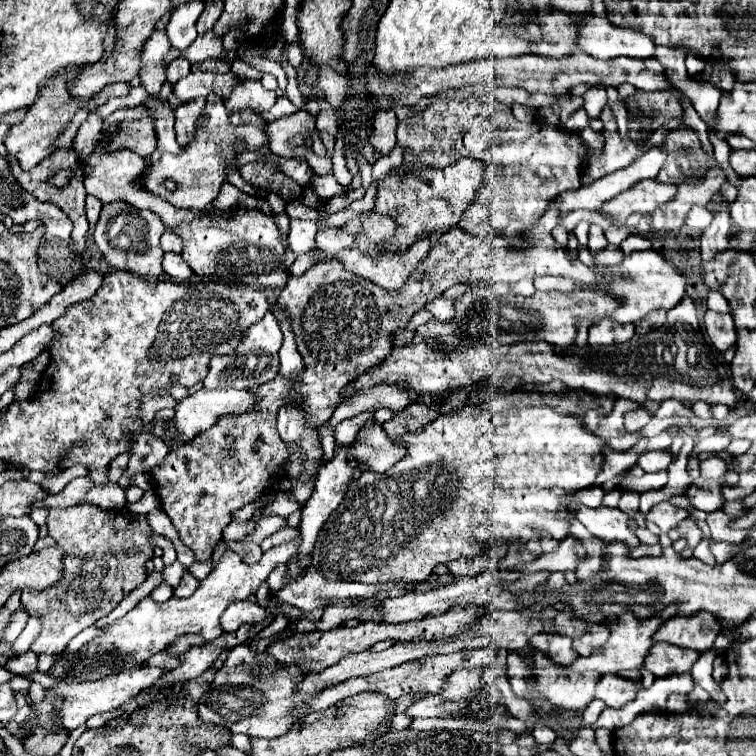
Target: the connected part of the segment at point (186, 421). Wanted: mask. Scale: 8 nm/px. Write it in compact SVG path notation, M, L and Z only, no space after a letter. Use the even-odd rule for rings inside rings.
M223 388L223 390L199 390L193 396L187 396L181 400L175 408L175 418L169 422L159 422L153 428L153 434L163 438L169 446L173 442L189 442L197 434L209 430L221 414L245 414L251 412L257 406L257 396L249 390L233 390L233 388Z

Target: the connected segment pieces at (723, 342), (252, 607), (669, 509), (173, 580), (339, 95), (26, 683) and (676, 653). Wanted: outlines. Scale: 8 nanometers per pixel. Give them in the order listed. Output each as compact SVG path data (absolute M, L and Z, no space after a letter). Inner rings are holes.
M713 310L705 312L705 330L719 352L733 348L737 342L737 330L733 326L731 314L719 314Z
M245 600L245 602L235 602L225 610L225 614L221 616L221 626L225 632L235 632L243 624L259 624L265 620L267 614L263 612L263 608L259 604L251 604Z
M661 502L661 504L657 504L655 508L651 508L651 512L647 514L647 518L653 520L653 523L665 533L668 533L669 530L677 526L681 520L685 520L687 516L689 516L689 512L687 512L685 508L679 508L679 506L675 506L675 504L671 504L671 502ZM669 522L671 522L671 526L669 526Z
M175 562L175 566L171 564L171 566L165 566L163 568L163 580L165 580L165 584L169 584L169 586L177 586L179 584L179 580L181 580L181 576L183 576L183 572L185 572L185 568L179 564L179 562Z
M321 66L321 76L319 76L319 88L323 90L323 94L331 100L331 104L335 108L341 106L345 94L347 94L347 80L343 78L343 74L333 72L329 66Z
M15 674L9 682L7 682L13 690L13 694L21 694L21 696L27 696L29 694L29 686L31 686L31 680L29 676L21 676L21 674Z
M657 642L653 650L649 650L645 668L657 678L663 678L691 670L697 658L699 654L695 650L681 650L681 646L665 646L665 642Z

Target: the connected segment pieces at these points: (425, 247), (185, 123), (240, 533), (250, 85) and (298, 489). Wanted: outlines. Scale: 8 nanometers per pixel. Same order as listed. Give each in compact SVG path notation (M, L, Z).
M419 240L415 242L405 254L379 254L371 256L361 250L341 250L337 256L329 256L321 252L317 260L327 260L335 258L343 262L343 266L353 272L361 274L363 278L371 280L373 284L385 288L385 290L399 290L409 274L417 268L417 264L429 254L431 242L429 240Z
M205 100L185 102L185 106L175 108L175 134L181 146L187 146L193 140L193 130L197 130L197 122L201 120L205 108Z
M248 520L247 522L232 521L228 524L227 528L225 528L225 532L223 532L223 540L225 540L225 542L229 542L229 540L239 542L239 540L247 538L247 536L255 530L255 525L256 523L253 522L253 520Z
M243 80L239 82L239 86L233 90L233 94L229 98L225 98L227 110L235 112L235 110L243 110L243 108L261 108L261 110L269 110L277 100L277 94L271 90L265 90L261 80Z
M309 481L307 483L296 482L295 487L290 491L291 496L295 499L295 502L305 503L310 498L315 487L315 481Z

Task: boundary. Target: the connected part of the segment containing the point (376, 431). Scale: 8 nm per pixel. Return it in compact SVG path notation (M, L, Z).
M373 426L359 430L353 450L349 450L349 458L369 464L373 472L385 472L405 458L405 448L391 442L381 426Z

